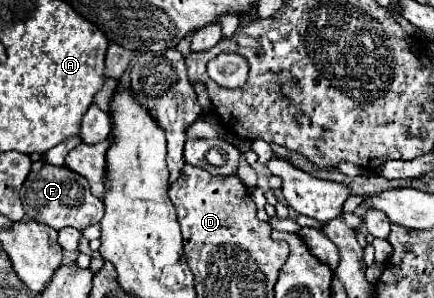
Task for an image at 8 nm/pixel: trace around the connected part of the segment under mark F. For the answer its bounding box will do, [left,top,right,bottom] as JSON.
[20,164,104,230]

